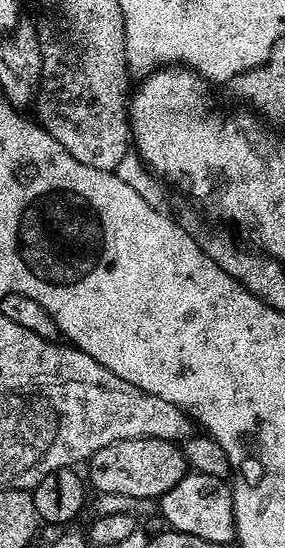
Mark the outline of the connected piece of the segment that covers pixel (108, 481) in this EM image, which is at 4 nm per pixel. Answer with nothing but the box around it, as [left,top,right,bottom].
[88,439,188,499]

